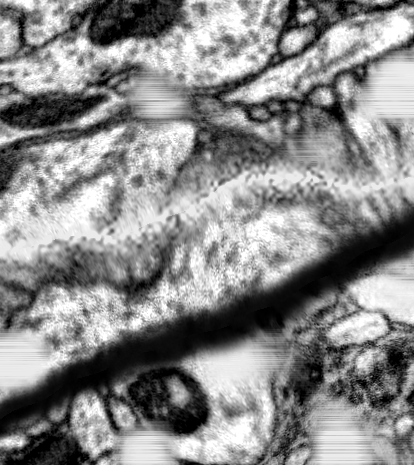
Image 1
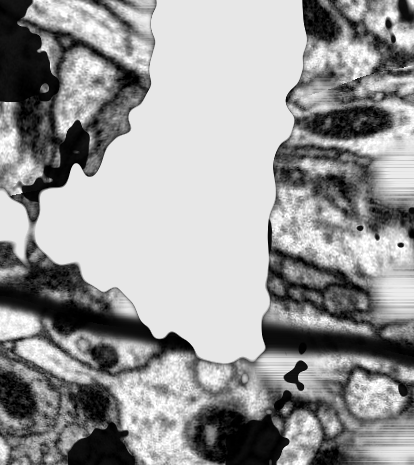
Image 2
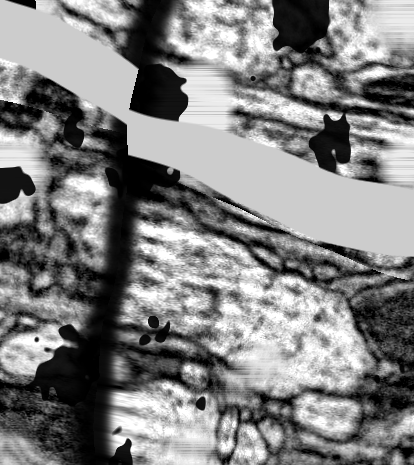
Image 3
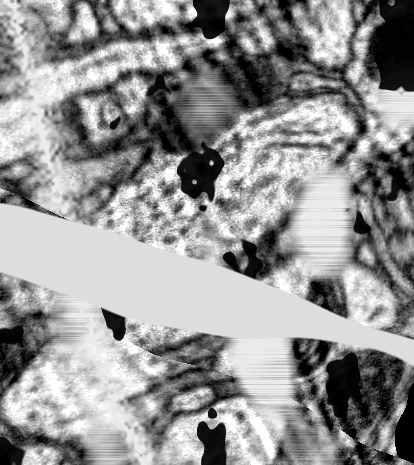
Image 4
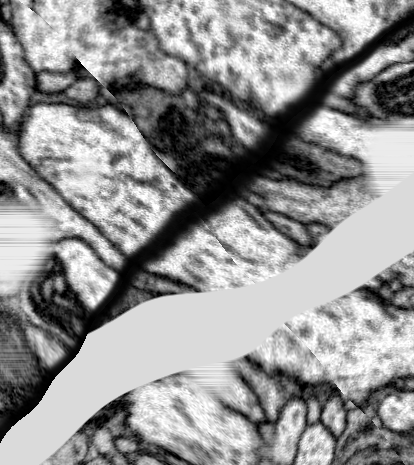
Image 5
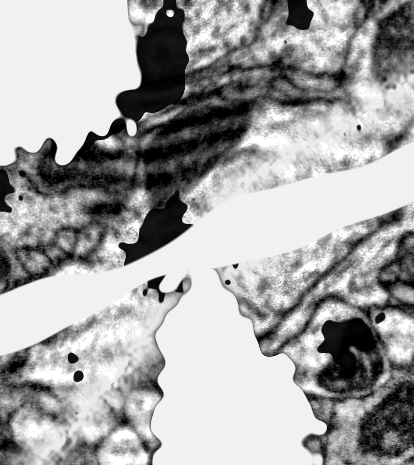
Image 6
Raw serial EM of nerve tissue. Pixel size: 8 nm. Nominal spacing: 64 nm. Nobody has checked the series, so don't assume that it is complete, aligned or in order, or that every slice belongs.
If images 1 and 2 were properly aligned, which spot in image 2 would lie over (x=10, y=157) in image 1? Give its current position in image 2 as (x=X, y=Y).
(x=350, y=165)

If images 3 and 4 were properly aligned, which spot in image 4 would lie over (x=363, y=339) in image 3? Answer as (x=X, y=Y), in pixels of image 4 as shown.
(x=6, y=386)

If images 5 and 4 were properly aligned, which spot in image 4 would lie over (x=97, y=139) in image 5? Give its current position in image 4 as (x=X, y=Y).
(x=294, y=116)

